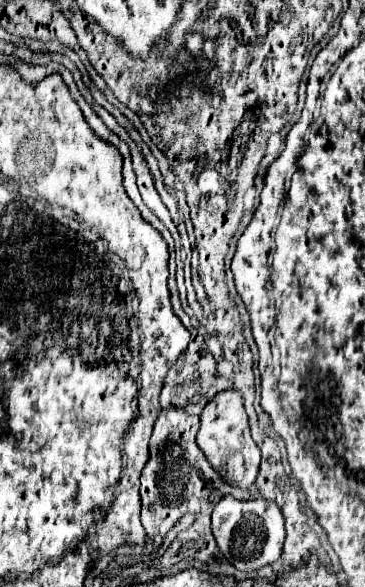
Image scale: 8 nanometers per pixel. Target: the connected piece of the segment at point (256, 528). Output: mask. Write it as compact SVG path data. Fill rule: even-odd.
M225 495L213 509L213 535L223 557L233 563L239 571L253 571L269 565L281 557L283 541L285 541L285 527L283 527L283 513L279 505L271 499L255 497L247 501L239 501L231 495Z

